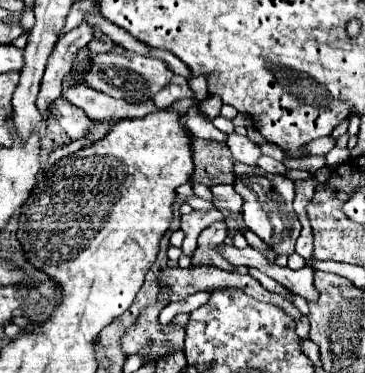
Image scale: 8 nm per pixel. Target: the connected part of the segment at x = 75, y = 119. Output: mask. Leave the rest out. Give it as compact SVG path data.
M64 97L56 99L50 111L52 111L52 115L58 117L62 129L68 133L70 139L82 139L88 133L88 129L94 125L92 119L86 119L86 113L82 109L74 107Z

